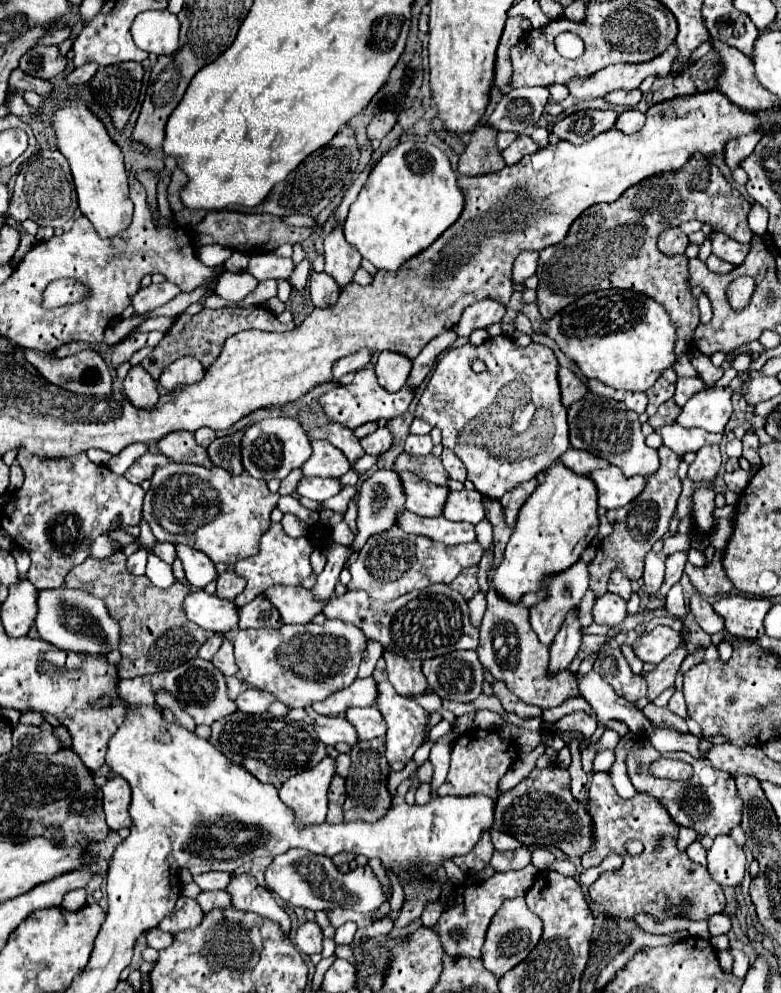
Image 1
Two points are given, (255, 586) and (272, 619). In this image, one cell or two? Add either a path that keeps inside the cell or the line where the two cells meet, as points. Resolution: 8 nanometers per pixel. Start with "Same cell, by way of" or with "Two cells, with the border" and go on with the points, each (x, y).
Two cells, with the border (239, 608), (244, 607), (245, 605), (247, 605), (247, 603), (250, 603), (253, 599), (255, 599), (255, 597), (257, 597), (257, 595), (264, 594)

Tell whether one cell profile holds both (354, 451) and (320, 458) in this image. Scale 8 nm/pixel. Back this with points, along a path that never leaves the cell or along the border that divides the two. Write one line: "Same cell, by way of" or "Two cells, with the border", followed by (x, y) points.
Two cells, with the border (310, 440), (324, 440), (324, 442), (332, 443), (343, 452), (343, 455), (347, 457), (352, 466)

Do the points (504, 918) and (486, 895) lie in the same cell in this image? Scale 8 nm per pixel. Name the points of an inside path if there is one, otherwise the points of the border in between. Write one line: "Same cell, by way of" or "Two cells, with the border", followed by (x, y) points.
Two cells, with the border (480, 959), (487, 929), (495, 913), (497, 913), (507, 899), (525, 896)

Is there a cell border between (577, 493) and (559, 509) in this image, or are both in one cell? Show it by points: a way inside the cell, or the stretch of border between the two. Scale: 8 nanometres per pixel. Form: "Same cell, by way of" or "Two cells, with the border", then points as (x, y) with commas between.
Same cell, by way of (568, 501)

